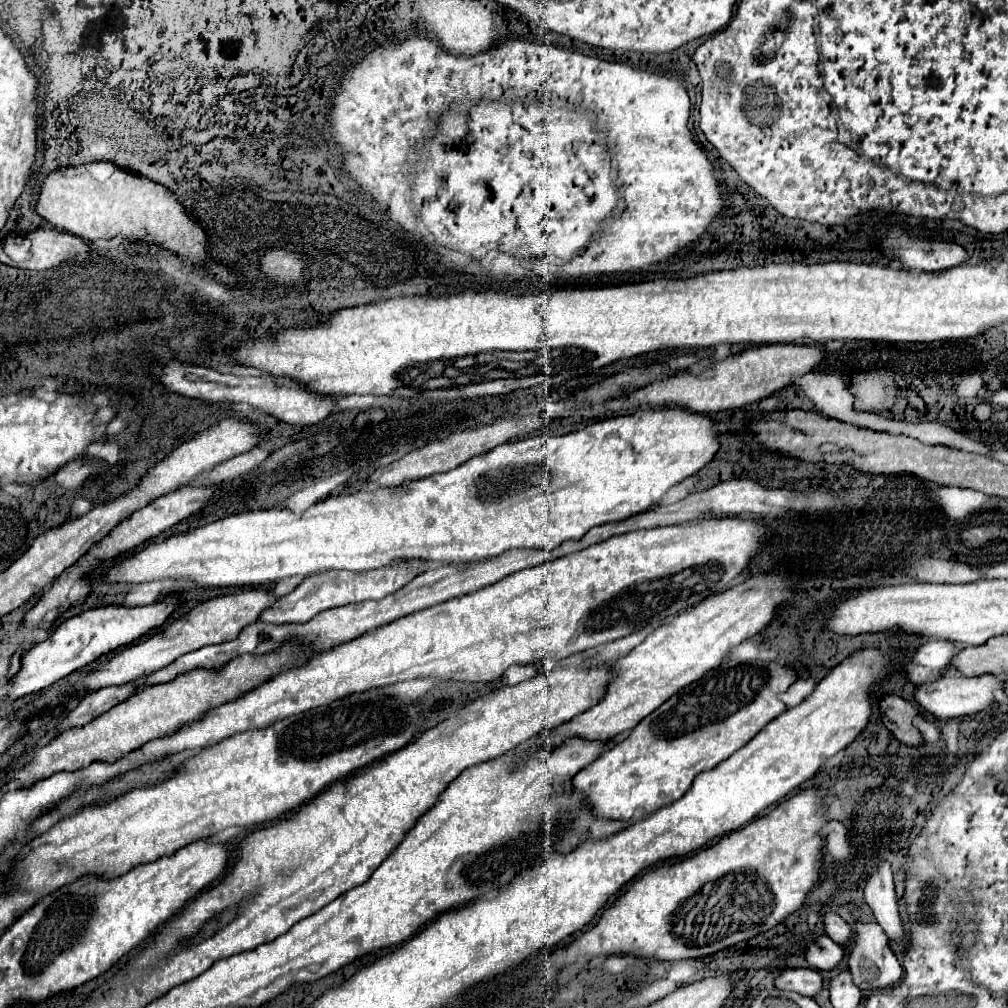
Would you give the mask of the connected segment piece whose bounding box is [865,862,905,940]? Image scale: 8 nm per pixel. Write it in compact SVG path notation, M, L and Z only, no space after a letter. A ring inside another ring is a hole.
M887 862L877 870L875 876L869 878L865 886L865 902L871 906L875 920L885 930L889 940L903 940L905 928L899 914L899 904L893 888L893 876Z

